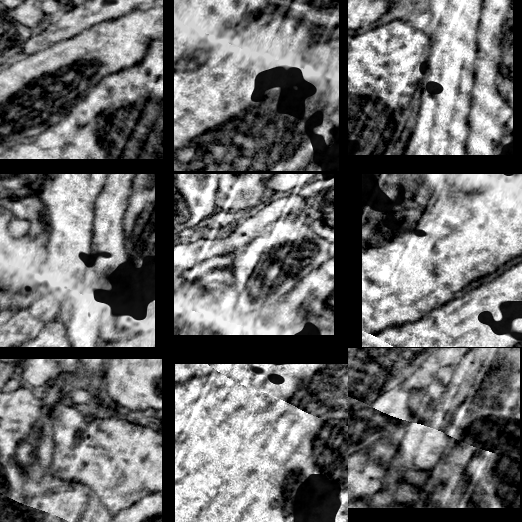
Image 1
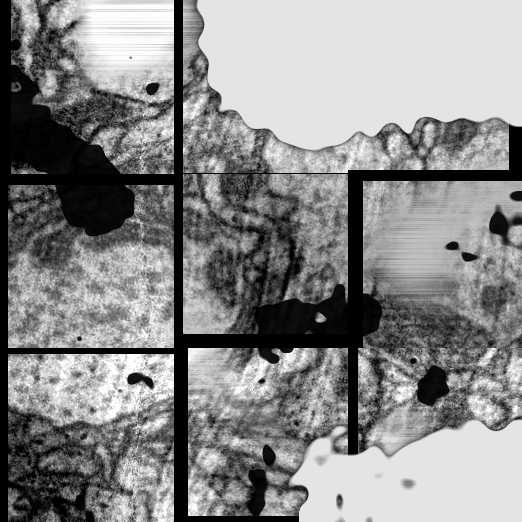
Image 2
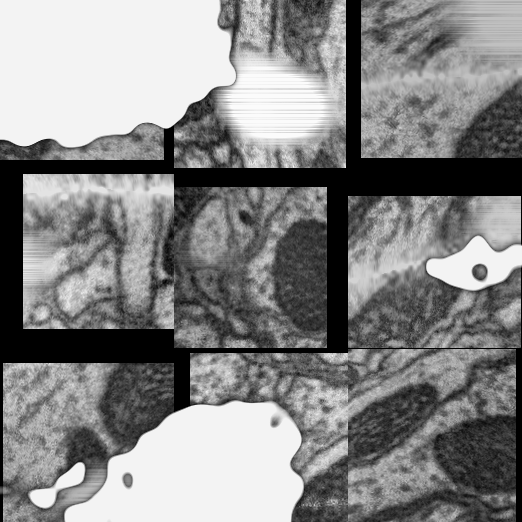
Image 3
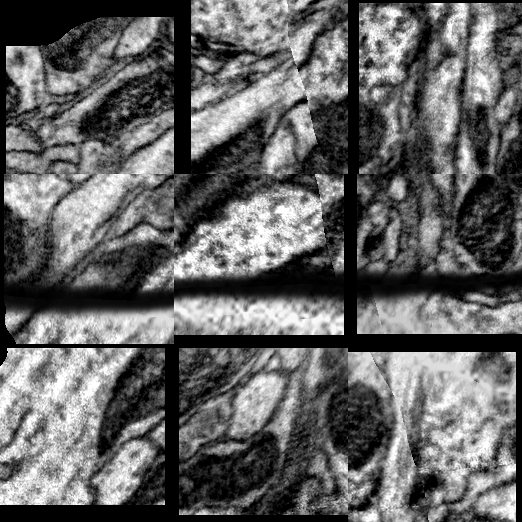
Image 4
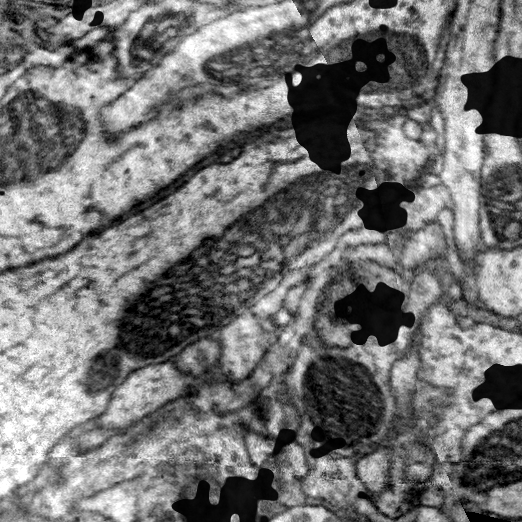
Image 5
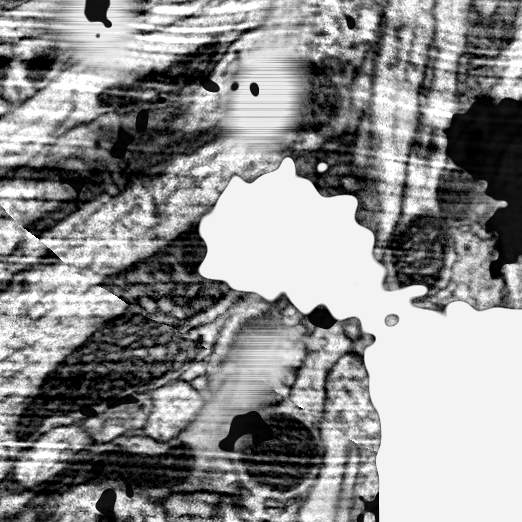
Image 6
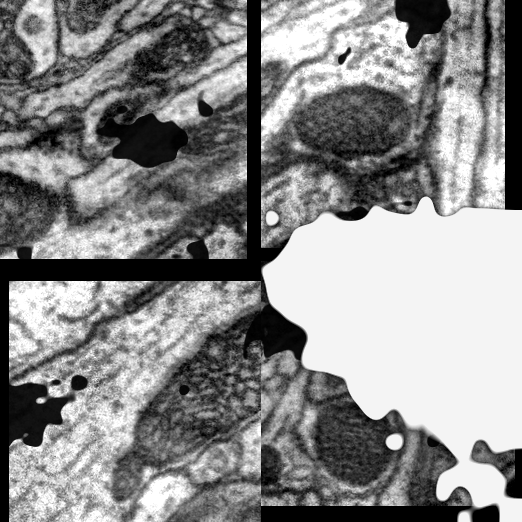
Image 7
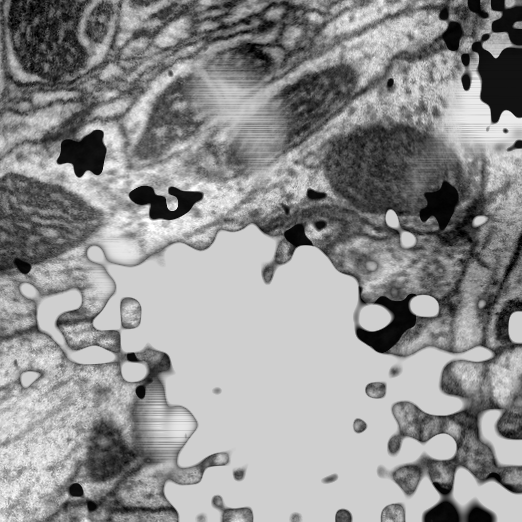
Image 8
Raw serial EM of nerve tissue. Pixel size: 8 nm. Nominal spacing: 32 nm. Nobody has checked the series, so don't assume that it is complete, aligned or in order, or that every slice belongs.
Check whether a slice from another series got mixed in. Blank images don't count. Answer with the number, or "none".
2

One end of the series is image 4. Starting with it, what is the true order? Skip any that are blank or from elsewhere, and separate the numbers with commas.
4, 6, 7, 5, 1, 3, 8

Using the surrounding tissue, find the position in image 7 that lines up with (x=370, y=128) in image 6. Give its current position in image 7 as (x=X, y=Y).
(x=432, y=140)

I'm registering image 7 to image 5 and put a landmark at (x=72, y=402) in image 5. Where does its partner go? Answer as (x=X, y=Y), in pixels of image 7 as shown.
(x=104, y=510)

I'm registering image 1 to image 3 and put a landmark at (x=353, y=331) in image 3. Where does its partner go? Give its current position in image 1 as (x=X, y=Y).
(x=179, y=159)

